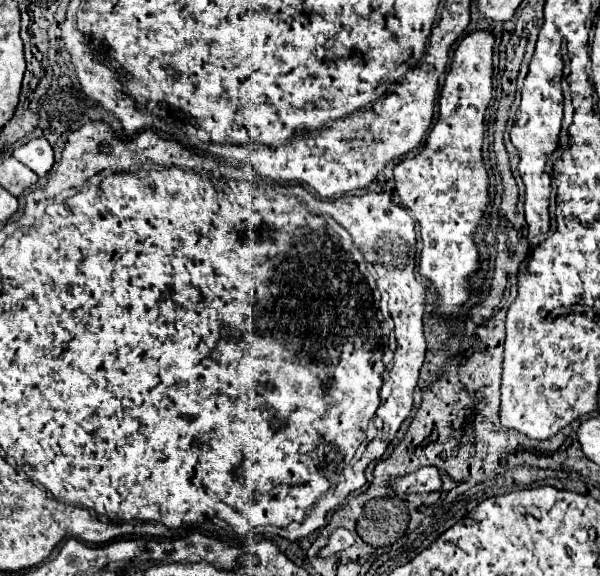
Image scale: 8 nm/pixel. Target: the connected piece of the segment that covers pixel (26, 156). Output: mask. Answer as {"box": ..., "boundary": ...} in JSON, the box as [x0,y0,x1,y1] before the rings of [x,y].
{"box":[12,136,54,176],"boundary":[[[44,136],[34,138],[22,146],[18,146],[12,156],[22,162],[24,166],[28,166],[32,172],[36,172],[38,176],[46,176],[54,164],[54,152],[52,146],[48,144],[48,140]]]}

